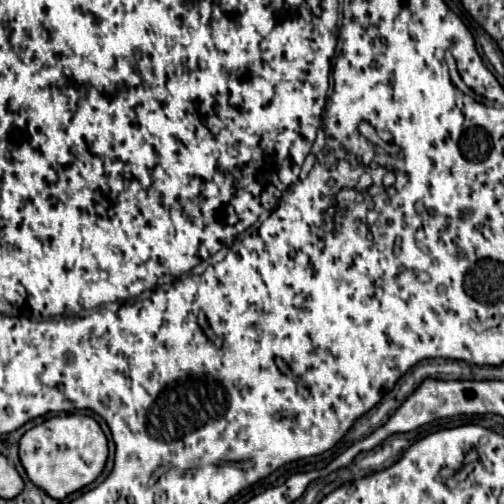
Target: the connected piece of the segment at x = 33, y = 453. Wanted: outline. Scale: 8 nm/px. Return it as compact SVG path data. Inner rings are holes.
M52 416L46 422L30 428L20 438L20 460L26 468L28 478L56 500L62 500L72 492L78 492L84 486L92 484L104 470L106 458L108 440L92 416Z

